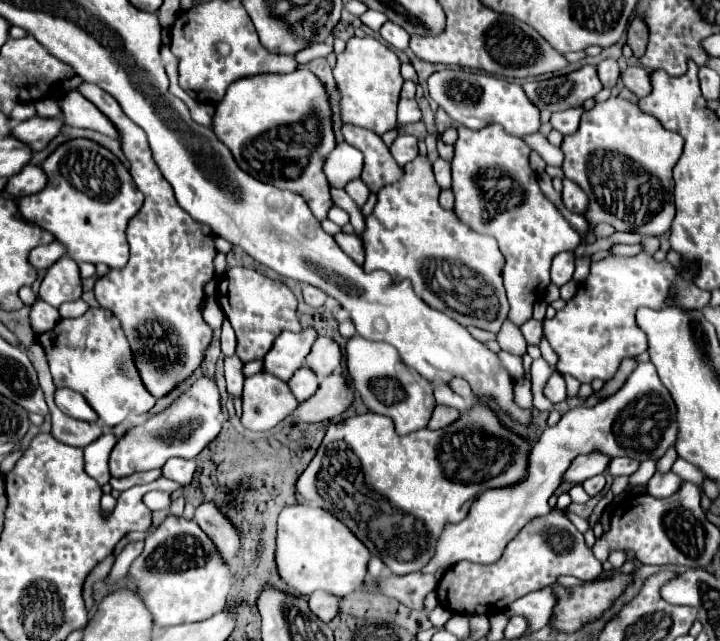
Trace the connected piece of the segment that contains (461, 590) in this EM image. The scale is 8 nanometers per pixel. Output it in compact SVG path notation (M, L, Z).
M554 509L552 513L532 519L504 549L502 557L490 565L478 565L470 561L460 561L450 567L440 585L438 599L440 605L454 613L468 615L498 615L512 601L540 591L556 581L558 575L572 575L582 581L594 581L602 573L602 563L592 555L590 547L586 547L584 535L562 515L562 511Z

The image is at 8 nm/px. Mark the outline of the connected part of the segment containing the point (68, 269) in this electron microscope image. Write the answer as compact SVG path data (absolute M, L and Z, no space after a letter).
M62 257L56 261L46 277L40 283L38 297L52 307L60 307L66 301L76 301L82 295L82 283L78 273L78 263L70 257Z

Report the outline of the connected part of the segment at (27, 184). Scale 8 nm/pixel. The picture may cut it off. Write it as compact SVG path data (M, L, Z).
M28 165L20 173L8 179L6 193L12 197L24 197L24 195L34 195L42 191L48 183L48 175L40 165Z

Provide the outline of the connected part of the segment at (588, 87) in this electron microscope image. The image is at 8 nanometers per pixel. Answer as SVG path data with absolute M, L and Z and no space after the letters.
M584 65L568 75L524 83L522 87L538 109L548 109L552 113L580 107L586 99L602 91L594 65Z

